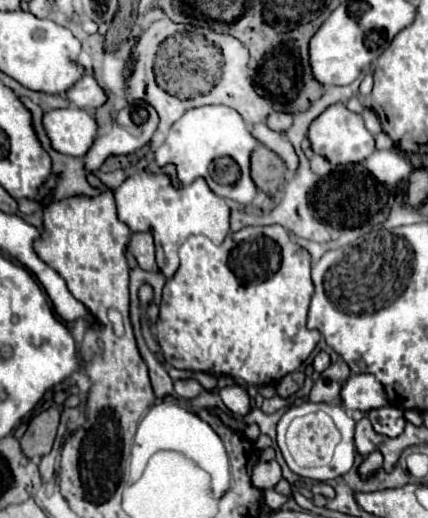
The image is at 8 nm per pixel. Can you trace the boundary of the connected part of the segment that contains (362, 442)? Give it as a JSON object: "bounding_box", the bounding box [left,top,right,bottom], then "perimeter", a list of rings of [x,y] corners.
{"bounding_box":[355,416,383,456],"perimeter":[[[363,416],[359,422],[357,422],[357,428],[355,428],[355,448],[361,456],[367,456],[371,452],[377,450],[377,446],[383,442],[383,436],[379,436],[371,422],[367,420],[367,416]]]}

